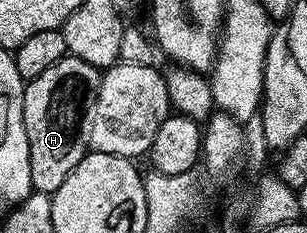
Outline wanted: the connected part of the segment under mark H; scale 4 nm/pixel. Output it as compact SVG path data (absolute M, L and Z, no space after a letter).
M66 54L56 65L44 69L40 77L29 80L22 92L22 116L28 137L30 158L30 185L34 191L53 195L64 177L76 169L79 161L88 154L92 105L96 105L96 93L100 89L102 71L80 61L75 55Z

